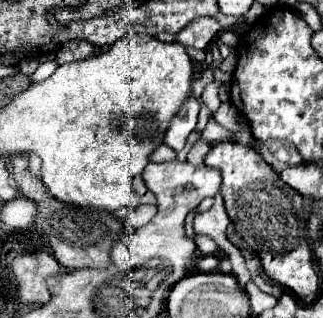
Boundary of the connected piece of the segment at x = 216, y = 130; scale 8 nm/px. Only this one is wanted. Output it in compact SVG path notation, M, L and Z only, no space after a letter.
M211 117L207 123L207 127L205 127L205 131L203 131L203 139L213 145L213 143L219 143L219 141L231 139L231 133L229 133L225 127L221 127L221 125Z

